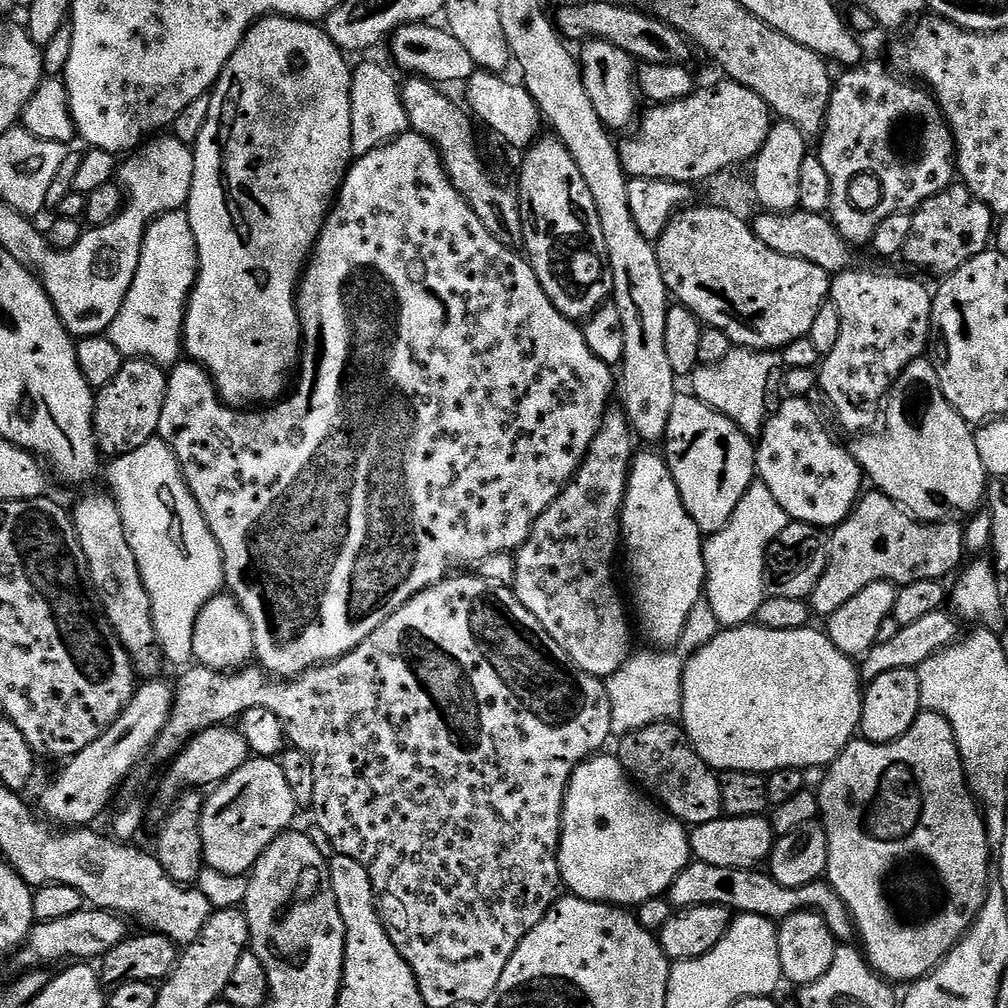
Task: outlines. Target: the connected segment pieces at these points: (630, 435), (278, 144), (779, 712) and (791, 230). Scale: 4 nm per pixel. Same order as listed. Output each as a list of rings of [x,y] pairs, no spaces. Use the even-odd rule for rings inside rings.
[[[612,406],[604,413],[604,420],[596,437],[588,446],[588,452],[580,463],[576,475],[554,498],[546,510],[534,522],[524,545],[517,548],[514,591],[518,602],[542,622],[542,630],[566,650],[566,654],[586,674],[607,678],[628,661],[634,651],[630,616],[624,613],[626,600],[620,597],[616,585],[616,552],[621,551],[620,511],[628,485],[628,470],[634,455],[634,433],[628,424],[623,407]]]
[[[266,16],[257,20],[242,38],[238,50],[234,50],[234,54],[226,62],[220,79],[210,93],[210,118],[206,118],[206,126],[202,126],[202,134],[194,145],[194,182],[186,205],[190,230],[194,230],[200,271],[196,273],[196,285],[188,296],[188,309],[184,311],[182,348],[187,359],[202,365],[212,375],[216,391],[229,408],[248,410],[253,406],[268,406],[279,401],[289,387],[288,375],[291,372],[293,375],[302,355],[300,315],[296,313],[296,293],[300,277],[316,247],[316,240],[324,229],[324,219],[335,201],[336,193],[340,191],[344,174],[354,159],[350,122],[352,68],[344,60],[347,60],[345,53],[341,52],[340,47],[328,37],[327,31],[319,23],[291,20],[288,16]]]
[[[755,622],[740,625],[739,628],[724,628],[717,631],[716,637],[706,646],[698,649],[684,668],[684,681],[682,682],[682,727],[688,736],[688,741],[694,746],[696,753],[708,763],[709,768],[720,772],[759,772],[769,774],[781,771],[784,768],[796,768],[809,770],[808,768],[820,768],[834,763],[840,757],[842,750],[857,735],[860,719],[862,718],[862,706],[864,694],[862,681],[857,665],[853,657],[842,654],[834,642],[823,631],[815,632],[812,626],[805,626],[798,630],[770,630],[762,628]]]
[[[765,212],[759,213],[757,220],[751,221],[752,232],[758,242],[770,246],[770,250],[778,250],[778,254],[786,254],[790,258],[802,258],[806,262],[814,262],[814,266],[822,266],[830,274],[846,272],[853,267],[853,245],[838,234],[831,219],[822,212]]]

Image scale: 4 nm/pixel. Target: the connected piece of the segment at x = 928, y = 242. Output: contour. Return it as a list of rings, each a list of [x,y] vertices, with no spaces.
[[[954,182],[912,212],[910,238],[904,247],[902,260],[912,268],[921,268],[935,278],[943,278],[970,262],[970,258],[989,251],[993,240],[994,214],[981,200],[974,198],[963,183]]]

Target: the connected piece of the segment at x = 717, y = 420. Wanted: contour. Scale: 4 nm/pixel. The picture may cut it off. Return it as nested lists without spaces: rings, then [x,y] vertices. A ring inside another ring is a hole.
[[[678,394],[674,398],[674,406],[670,406],[670,418],[666,422],[666,434],[662,441],[662,455],[678,486],[678,494],[682,494],[682,506],[686,506],[686,514],[694,518],[702,534],[722,530],[722,526],[730,522],[734,506],[742,502],[742,494],[746,494],[746,490],[757,479],[756,444],[750,442],[749,436],[734,421],[691,394]]]

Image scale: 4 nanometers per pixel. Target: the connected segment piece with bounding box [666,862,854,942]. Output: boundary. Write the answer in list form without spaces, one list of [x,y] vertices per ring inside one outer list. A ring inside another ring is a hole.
[[[689,862],[674,878],[668,888],[666,899],[673,909],[694,906],[722,906],[736,914],[765,916],[779,922],[795,912],[816,912],[830,926],[837,941],[848,942],[854,936],[854,921],[846,902],[823,879],[810,882],[806,886],[791,888],[782,886],[767,871],[756,868],[731,868],[730,866],[710,866],[699,862]]]

